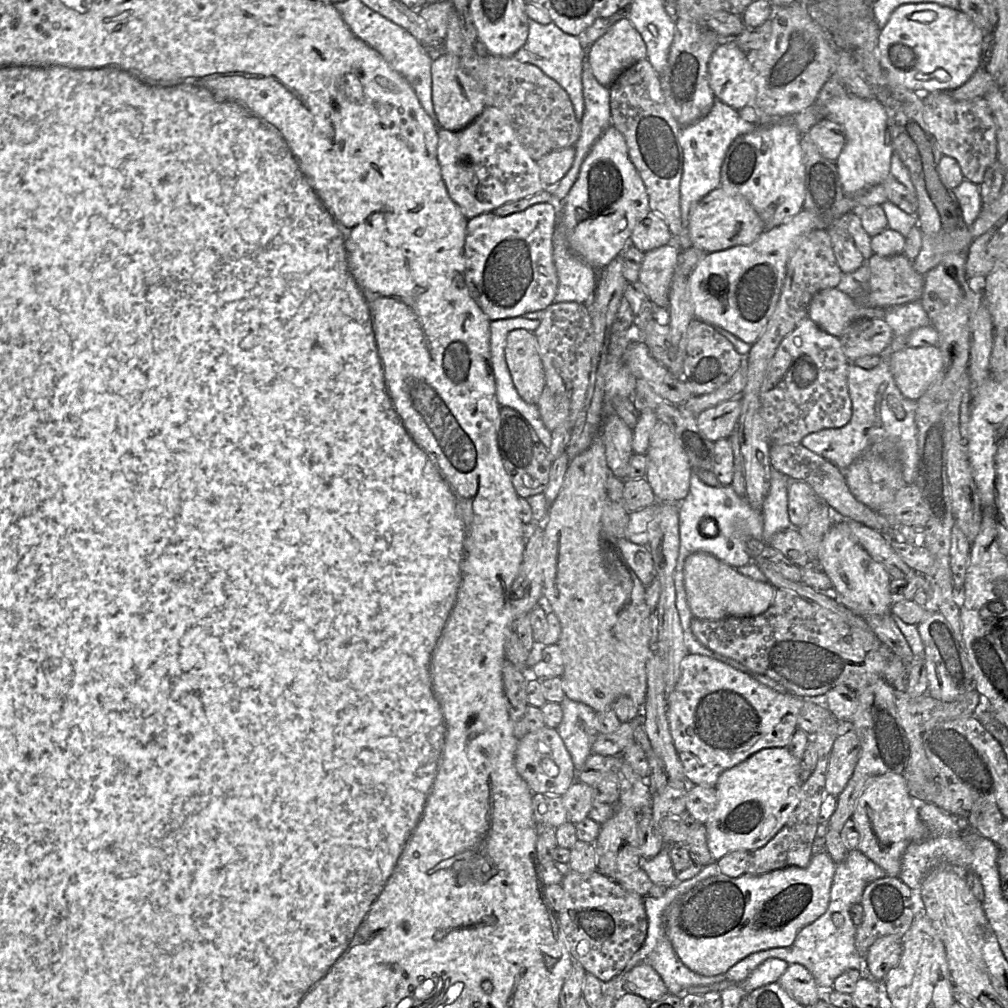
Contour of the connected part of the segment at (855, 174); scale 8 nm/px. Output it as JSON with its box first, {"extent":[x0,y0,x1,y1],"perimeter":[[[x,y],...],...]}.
{"extent":[824,92,893,195],"perimeter":[[[847,92],[831,98],[824,108],[824,117],[841,124],[846,132],[846,144],[835,161],[844,194],[856,195],[869,187],[882,184],[890,175],[893,153],[884,106],[877,99],[860,98]]]}

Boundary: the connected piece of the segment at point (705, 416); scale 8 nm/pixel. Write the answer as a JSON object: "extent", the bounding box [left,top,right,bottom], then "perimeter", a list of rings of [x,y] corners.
{"extent":[695,397,741,442],"perimeter":[[[736,397],[700,412],[695,418],[699,430],[715,442],[729,437],[736,428],[740,414],[741,401]]]}

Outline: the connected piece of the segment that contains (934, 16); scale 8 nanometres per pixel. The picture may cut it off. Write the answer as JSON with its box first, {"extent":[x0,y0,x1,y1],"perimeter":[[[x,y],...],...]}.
{"extent":[880,2,984,93],"perimeter":[[[933,2],[898,6],[881,29],[880,65],[897,85],[918,93],[952,91],[965,84],[980,66],[984,31],[959,9]]]}

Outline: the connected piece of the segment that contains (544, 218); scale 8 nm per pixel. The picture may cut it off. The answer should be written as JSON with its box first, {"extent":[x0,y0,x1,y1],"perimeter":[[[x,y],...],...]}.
{"extent":[465,202,558,321],"perimeter":[[[549,202],[507,216],[490,212],[468,220],[465,281],[471,296],[491,321],[545,310],[554,303],[558,290],[552,244],[555,228],[555,208]]]}

